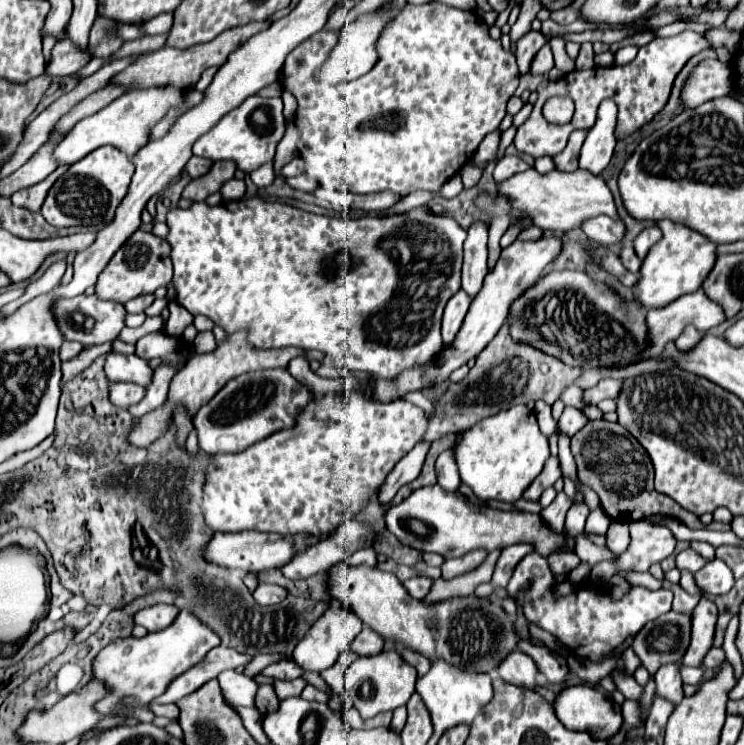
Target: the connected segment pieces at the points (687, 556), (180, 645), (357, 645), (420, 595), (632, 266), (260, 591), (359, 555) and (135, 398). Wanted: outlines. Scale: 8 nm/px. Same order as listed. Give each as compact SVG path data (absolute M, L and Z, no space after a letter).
M686 549L686 551L682 551L682 553L676 555L676 567L678 569L688 569L690 573L696 573L696 569L704 567L706 563L708 563L708 559L704 559L694 549Z
M182 609L174 623L158 633L148 633L142 639L126 637L110 643L94 659L94 677L102 679L112 689L106 699L96 703L96 711L110 713L126 695L136 697L134 707L144 707L162 695L174 677L200 663L204 655L216 645L220 645L220 635L214 633L214 629L210 629L204 621L200 621L190 609Z
M364 625L364 629L358 633L358 637L350 643L350 649L356 651L358 655L376 655L382 651L382 647L384 647L382 637L376 631L368 629L368 625Z
M426 575L412 577L412 579L404 581L406 591L408 591L414 599L424 599L424 597L430 593L432 585L434 585L434 579L432 579L432 577L426 577Z
M624 245L622 247L622 251L620 251L620 261L622 261L622 265L628 269L628 271L632 271L632 273L638 273L638 269L640 269L640 259L638 259L638 255L634 253L634 247L630 247L630 245Z
M262 583L262 585L256 587L256 591L252 595L254 595L258 605L276 605L288 595L288 591L284 587L278 587L278 585Z
M370 547L370 549L360 549L360 551L356 551L356 553L352 553L350 557L348 557L348 563L350 565L376 565L376 553L374 553L374 549Z
M112 383L110 385L110 401L116 407L128 409L144 397L144 391L146 389L142 385L136 385L136 383Z

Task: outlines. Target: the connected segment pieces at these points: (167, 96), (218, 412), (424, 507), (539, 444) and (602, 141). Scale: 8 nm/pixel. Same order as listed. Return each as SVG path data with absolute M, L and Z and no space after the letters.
M152 87L152 89L130 91L122 97L118 97L116 101L112 101L110 105L106 105L98 113L80 119L72 127L72 131L54 149L54 161L58 163L58 167L72 165L102 145L112 145L132 157L138 149L142 149L148 143L148 129L168 111L168 107L176 105L182 99L180 97L182 93L184 93L184 89L174 89L174 87L156 89L156 87Z
M286 369L252 371L230 379L200 411L192 423L198 431L198 445L204 453L238 453L262 441L276 429L286 429L294 423L296 413L312 399L310 391L296 383Z
M438 485L416 489L416 491L414 491L408 499L404 499L400 505L390 507L390 509L386 511L386 527L400 539L402 545L412 547L412 549L416 549L416 551L420 551L420 553L438 553L438 555L442 555L442 557L462 557L464 553L470 553L472 549L484 549L486 553L492 553L492 549L506 549L508 545L516 545L516 543L524 543L524 541L528 541L528 545L532 545L536 553L540 553L542 557L548 557L548 555L552 555L552 553L556 553L556 551L566 551L566 545L568 545L568 535L566 535L566 533L552 533L552 529L548 529L548 525L544 525L544 521L540 521L540 515L538 515L538 513L526 513L526 511L498 511L498 509L490 509L490 507L478 507L478 505L470 503L470 499L468 499L466 495L462 495L462 493L458 493L458 491L448 493L448 491L440 489Z
M514 405L512 409L500 411L492 417L478 421L474 427L470 427L464 433L460 445L456 447L456 465L460 471L462 483L466 483L474 491L474 495L484 501L488 501L488 499L506 501L506 503L518 501L522 497L524 489L538 477L538 473L542 471L548 457L550 457L548 439L540 433L536 415L532 409L528 409L528 405Z
M612 99L602 101L598 109L598 117L594 127L590 129L582 153L580 153L580 167L588 169L594 175L600 175L606 165L610 163L610 157L614 153L616 145L616 117L618 117L618 107Z

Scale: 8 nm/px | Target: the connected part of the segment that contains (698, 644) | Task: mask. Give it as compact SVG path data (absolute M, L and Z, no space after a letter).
M702 597L692 611L692 639L686 655L682 657L682 665L702 667L702 659L712 645L716 617L716 605L710 599Z

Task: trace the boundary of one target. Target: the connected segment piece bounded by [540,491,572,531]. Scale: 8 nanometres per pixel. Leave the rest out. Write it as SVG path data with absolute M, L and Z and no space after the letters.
M560 491L560 493L556 495L556 499L552 501L552 505L546 507L540 515L542 515L542 519L544 519L554 531L562 531L562 529L564 529L564 517L566 517L566 511L570 509L570 505L572 505L572 499L570 499L564 491Z

